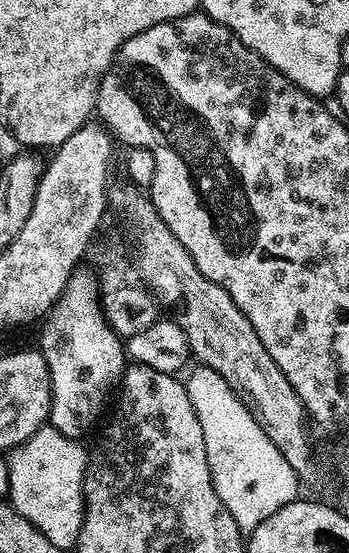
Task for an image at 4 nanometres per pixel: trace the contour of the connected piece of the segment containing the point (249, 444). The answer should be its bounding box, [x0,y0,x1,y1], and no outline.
[184,364,299,531]

